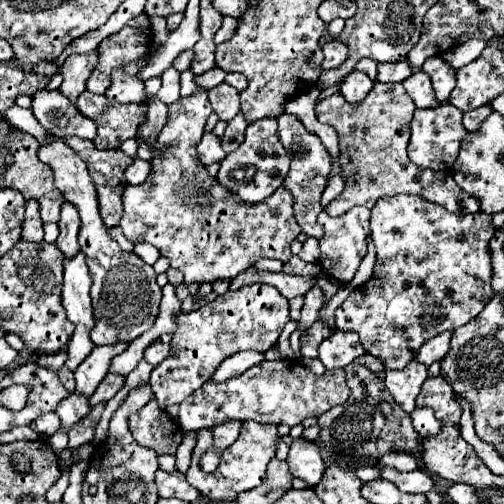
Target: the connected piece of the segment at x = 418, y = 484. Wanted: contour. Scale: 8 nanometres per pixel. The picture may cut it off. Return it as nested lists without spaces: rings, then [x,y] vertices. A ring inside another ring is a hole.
[[[375,462],[373,466],[379,468],[381,478],[393,482],[399,490],[405,490],[405,492],[421,492],[421,494],[433,490],[433,480],[431,480],[431,476],[429,476],[427,472],[423,472],[423,470],[413,470],[411,474],[407,474],[407,472],[399,472],[399,470],[393,468],[393,466],[383,466],[383,464],[379,464],[379,462]]]

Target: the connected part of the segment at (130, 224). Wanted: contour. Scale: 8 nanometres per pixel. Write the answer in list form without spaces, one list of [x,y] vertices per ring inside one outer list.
[[[197,90],[197,94],[189,98],[179,98],[169,106],[169,114],[163,130],[157,136],[157,158],[151,160],[153,170],[147,176],[147,180],[139,186],[127,186],[123,192],[123,218],[121,228],[127,240],[133,244],[149,242],[153,244],[173,268],[183,272],[185,284],[193,282],[215,282],[217,278],[233,280],[241,270],[247,270],[253,266],[259,258],[277,258],[281,262],[287,262],[291,258],[291,242],[301,234],[299,224],[293,216],[293,204],[295,198],[287,188],[277,188],[275,194],[271,194],[265,202],[247,204],[237,198],[231,190],[221,186],[217,178],[209,176],[207,166],[197,158],[197,144],[203,136],[205,122],[211,114],[209,98],[205,90]]]

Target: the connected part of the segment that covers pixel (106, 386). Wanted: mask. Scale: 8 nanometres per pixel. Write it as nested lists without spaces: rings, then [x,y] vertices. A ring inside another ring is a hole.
[[[107,374],[105,380],[103,380],[103,382],[99,384],[99,388],[95,390],[95,394],[93,394],[93,398],[89,400],[89,404],[95,406],[97,402],[111,400],[111,398],[123,388],[123,384],[125,384],[125,376],[121,376],[121,374]]]

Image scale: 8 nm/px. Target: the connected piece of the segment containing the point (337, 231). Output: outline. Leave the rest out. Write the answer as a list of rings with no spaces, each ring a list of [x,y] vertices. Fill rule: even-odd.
[[[353,208],[349,212],[345,212],[341,218],[331,218],[329,214],[321,212],[319,214],[319,224],[325,230],[325,236],[319,240],[319,264],[321,268],[337,282],[351,282],[365,252],[367,252],[367,234],[369,234],[369,216],[371,210],[369,208]]]

